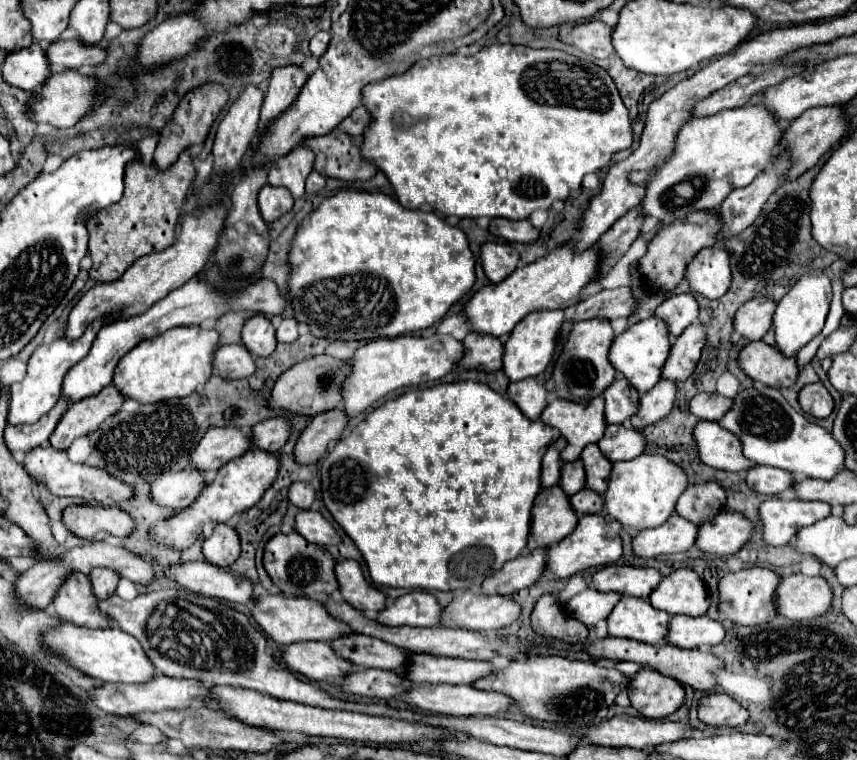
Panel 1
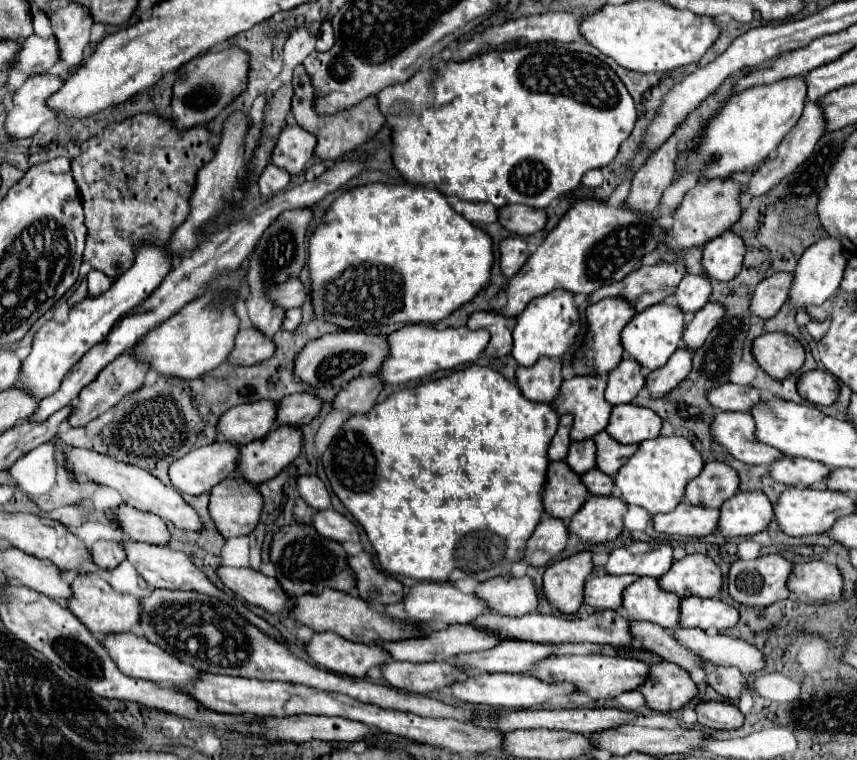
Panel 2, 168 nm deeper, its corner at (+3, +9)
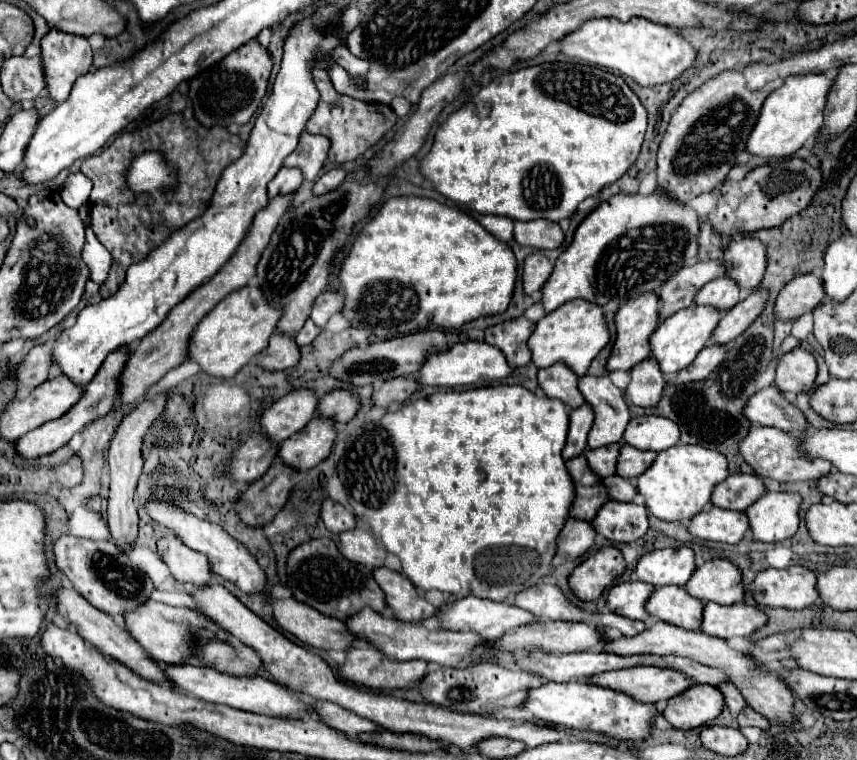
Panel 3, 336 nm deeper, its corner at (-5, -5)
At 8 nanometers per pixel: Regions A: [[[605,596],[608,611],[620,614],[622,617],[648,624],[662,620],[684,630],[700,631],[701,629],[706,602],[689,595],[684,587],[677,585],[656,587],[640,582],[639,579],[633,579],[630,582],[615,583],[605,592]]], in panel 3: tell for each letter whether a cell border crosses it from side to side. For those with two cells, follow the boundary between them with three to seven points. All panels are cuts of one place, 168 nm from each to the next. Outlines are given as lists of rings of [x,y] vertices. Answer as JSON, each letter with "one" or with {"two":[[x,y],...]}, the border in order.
{"A":{"two":[[656,587],[650,593],[645,603],[645,609],[653,620]]}}

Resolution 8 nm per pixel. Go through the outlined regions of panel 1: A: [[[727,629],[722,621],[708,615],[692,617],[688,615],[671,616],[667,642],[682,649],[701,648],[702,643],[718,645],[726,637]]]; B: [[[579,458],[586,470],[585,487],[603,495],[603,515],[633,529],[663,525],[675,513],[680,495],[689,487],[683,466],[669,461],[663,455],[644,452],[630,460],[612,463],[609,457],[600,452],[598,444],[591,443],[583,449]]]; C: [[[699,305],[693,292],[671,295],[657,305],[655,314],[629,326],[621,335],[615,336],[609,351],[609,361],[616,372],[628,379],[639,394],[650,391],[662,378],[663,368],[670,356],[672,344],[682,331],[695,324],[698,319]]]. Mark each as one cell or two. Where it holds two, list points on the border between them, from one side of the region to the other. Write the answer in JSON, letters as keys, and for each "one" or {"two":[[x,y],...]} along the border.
{"A":"one","B":{"two":[[613,463],[607,488],[603,496]]},"C":{"two":[[653,315],[658,316],[665,323],[669,335],[673,339]]}}

